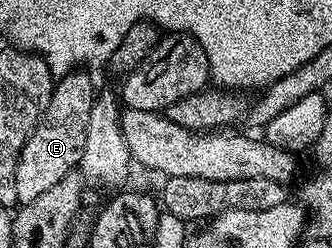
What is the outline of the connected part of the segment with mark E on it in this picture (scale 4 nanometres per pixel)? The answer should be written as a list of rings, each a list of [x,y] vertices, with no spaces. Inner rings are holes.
[[[75,71],[67,77],[57,78],[48,107],[18,156],[16,195],[22,205],[32,203],[44,195],[44,191],[56,187],[64,175],[75,172],[82,164],[84,139],[88,139],[88,115],[96,96],[94,81],[86,73],[89,72]]]

